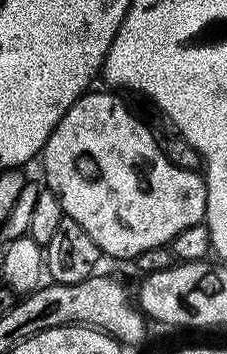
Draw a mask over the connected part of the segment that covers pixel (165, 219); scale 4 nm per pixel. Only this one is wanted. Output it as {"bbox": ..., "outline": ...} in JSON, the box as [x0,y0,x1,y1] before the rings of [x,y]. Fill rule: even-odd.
{"bbox":[40,91,206,261],"outline":[[[87,91],[86,95],[80,97],[76,103],[70,107],[64,114],[64,118],[60,118],[60,122],[52,130],[52,134],[48,138],[46,147],[40,153],[40,161],[42,160],[42,168],[46,171],[46,180],[49,191],[56,194],[56,198],[60,202],[63,213],[69,219],[74,220],[86,232],[88,238],[92,242],[96,242],[99,253],[115,256],[118,260],[133,261],[144,250],[152,250],[153,248],[161,248],[169,245],[184,230],[188,230],[192,226],[203,223],[206,219],[206,182],[201,175],[198,176],[194,172],[189,172],[186,168],[181,168],[178,164],[173,164],[167,153],[158,153],[155,148],[154,137],[151,132],[151,125],[145,120],[137,120],[130,113],[130,108],[118,96],[113,96],[110,92],[94,92]]]}

